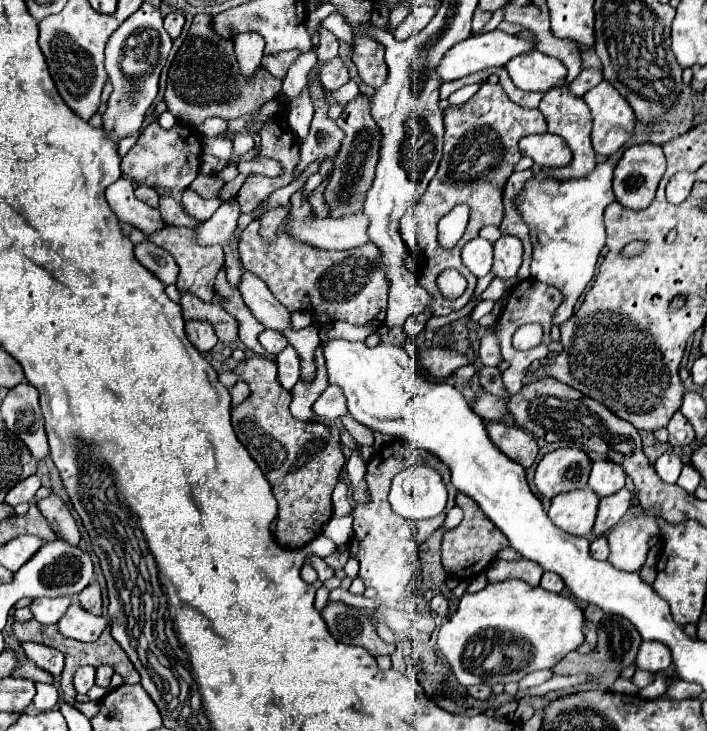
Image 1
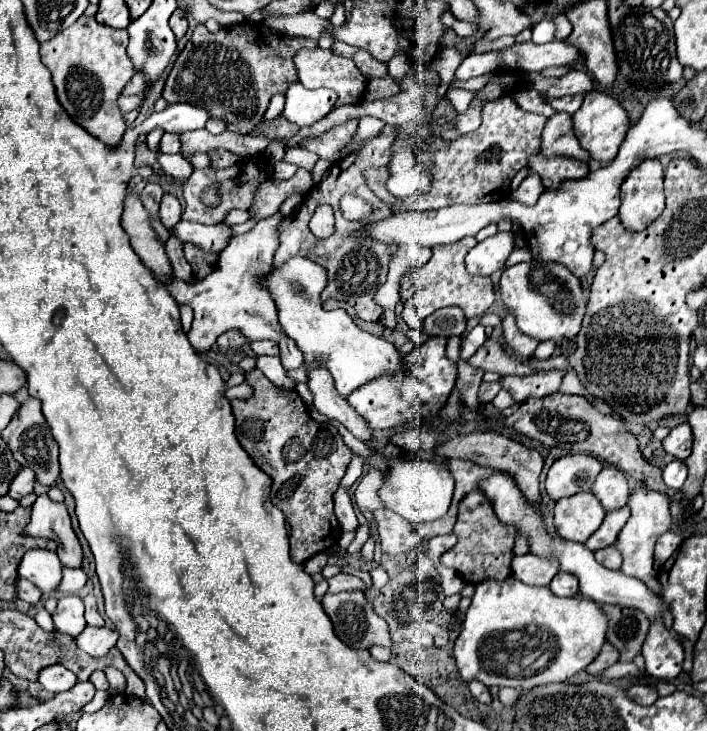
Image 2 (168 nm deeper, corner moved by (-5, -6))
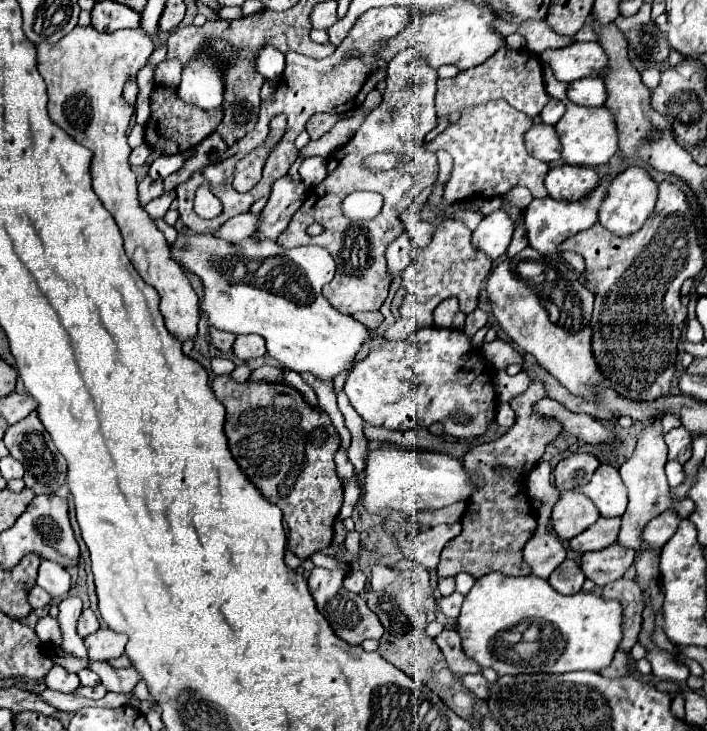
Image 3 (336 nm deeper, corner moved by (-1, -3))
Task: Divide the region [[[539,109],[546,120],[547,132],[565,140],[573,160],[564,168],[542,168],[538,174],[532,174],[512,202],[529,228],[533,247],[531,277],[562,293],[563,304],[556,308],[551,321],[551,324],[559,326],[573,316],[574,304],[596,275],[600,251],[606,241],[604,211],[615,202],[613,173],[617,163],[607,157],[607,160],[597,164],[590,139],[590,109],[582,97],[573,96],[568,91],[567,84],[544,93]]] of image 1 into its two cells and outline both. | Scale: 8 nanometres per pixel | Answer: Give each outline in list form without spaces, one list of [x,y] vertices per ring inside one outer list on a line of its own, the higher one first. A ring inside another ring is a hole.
[[[567,84],[557,86],[544,93],[539,109],[546,120],[547,132],[562,137],[573,154],[573,160],[569,166],[559,169],[549,169],[549,175],[559,180],[570,180],[587,176],[587,174],[593,172],[593,168],[597,166],[597,162],[596,153],[590,139],[592,117],[590,109],[588,109],[588,105],[584,103],[582,97],[573,96],[568,91]]]
[[[607,157],[587,176],[570,180],[559,180],[542,168],[538,174],[532,174],[522,191],[512,198],[515,210],[529,228],[533,247],[531,277],[562,293],[563,304],[556,308],[551,321],[556,326],[573,316],[574,304],[596,275],[600,251],[606,241],[604,211],[615,202],[613,173],[616,165]]]

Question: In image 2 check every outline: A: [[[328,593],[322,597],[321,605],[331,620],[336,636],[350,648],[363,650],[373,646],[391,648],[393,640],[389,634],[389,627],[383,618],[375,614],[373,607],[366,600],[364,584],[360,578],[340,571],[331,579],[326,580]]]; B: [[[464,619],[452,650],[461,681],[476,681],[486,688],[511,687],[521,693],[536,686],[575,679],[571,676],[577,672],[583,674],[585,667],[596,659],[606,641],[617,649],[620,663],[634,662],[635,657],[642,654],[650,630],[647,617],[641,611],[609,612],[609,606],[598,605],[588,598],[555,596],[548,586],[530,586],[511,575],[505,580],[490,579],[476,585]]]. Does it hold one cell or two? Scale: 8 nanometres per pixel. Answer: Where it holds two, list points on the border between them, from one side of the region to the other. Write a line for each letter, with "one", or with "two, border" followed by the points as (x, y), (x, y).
A: two, border (363, 591), (361, 589), (348, 589), (337, 593), (327, 593)
B: two, border (602, 606), (600, 609), (607, 622), (605, 630), (606, 640)

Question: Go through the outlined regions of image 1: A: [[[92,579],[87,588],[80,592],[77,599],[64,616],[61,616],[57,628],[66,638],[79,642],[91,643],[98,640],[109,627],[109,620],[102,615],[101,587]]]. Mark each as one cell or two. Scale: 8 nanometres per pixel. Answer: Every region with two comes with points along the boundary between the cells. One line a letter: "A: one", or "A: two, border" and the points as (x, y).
A: two, border (75, 601), (95, 615), (100, 615)

